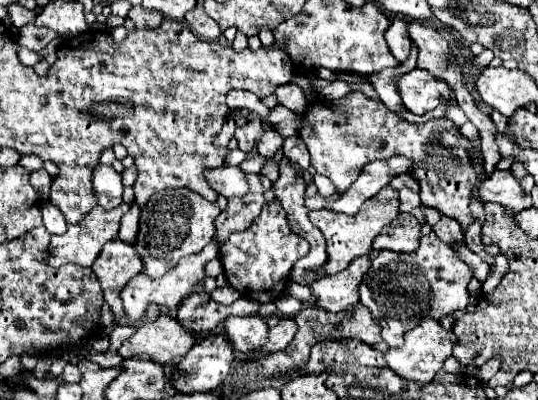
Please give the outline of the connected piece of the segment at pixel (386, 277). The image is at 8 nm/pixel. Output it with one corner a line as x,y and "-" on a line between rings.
435,233
421,237
421,245
413,253
395,253
379,251
371,261
371,269
359,285
361,303
365,307
413,307
415,317
410,320
380,318
377,320
382,328
381,336
390,347
404,344
404,334
417,326
417,323
433,311
433,319
443,319
445,315
465,309
469,305
467,283
473,277
473,271
455,255
455,251
437,239

